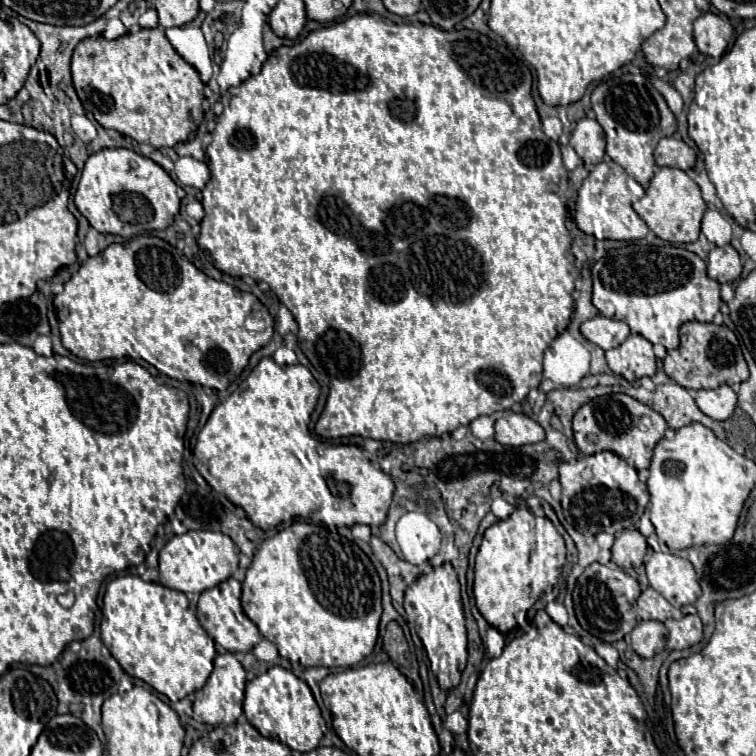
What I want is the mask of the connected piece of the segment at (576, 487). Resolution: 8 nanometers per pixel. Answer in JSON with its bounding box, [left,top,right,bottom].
[558,452,650,534]

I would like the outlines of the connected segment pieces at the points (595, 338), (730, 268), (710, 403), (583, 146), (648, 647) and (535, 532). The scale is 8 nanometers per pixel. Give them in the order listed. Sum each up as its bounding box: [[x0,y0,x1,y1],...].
[[582,316,630,350],[708,244,742,284],[696,386,736,420],[570,118,606,166],[630,620,666,658],[474,508,566,634]]

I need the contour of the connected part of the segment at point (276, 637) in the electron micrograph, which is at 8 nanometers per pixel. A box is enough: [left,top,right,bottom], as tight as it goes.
[242,522,382,666]

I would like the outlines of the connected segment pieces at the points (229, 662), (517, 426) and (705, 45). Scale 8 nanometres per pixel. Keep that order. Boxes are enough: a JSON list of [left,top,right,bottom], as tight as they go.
[[194,652,246,726],[494,410,544,446],[694,12,734,58]]

